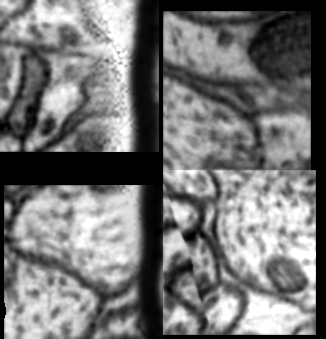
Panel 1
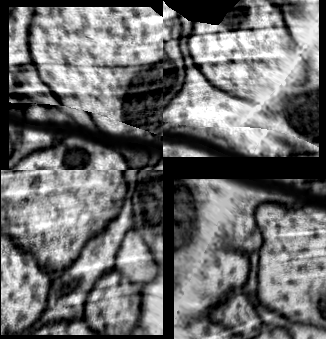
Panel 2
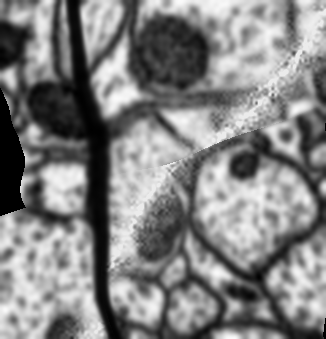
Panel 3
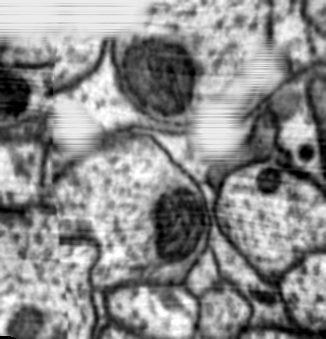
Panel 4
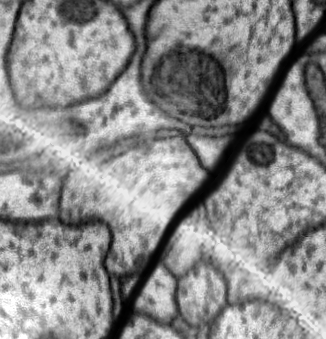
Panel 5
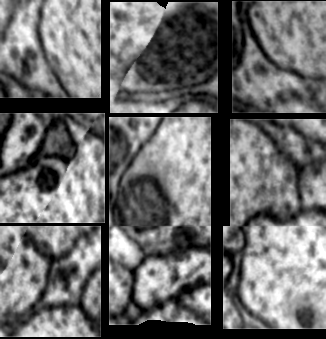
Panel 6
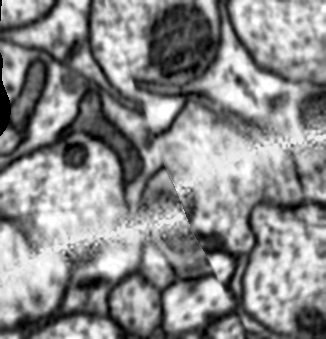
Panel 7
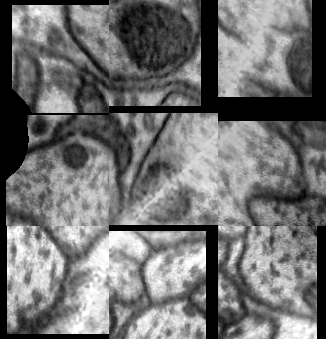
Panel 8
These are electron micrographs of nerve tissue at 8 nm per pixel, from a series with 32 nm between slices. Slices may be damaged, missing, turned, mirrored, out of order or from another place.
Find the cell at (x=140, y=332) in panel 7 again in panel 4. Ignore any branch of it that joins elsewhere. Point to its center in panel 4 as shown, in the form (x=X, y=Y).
(x=223, y=314)

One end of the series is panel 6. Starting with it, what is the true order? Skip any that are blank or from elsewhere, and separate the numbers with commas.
6, 2, 5, 7, 3, 4, 8, 1

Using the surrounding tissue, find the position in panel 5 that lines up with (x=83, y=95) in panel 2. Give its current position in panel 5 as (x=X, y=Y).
(x=257, y=83)

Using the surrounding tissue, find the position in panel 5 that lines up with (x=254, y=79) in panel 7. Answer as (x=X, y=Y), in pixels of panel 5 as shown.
(x=103, y=106)

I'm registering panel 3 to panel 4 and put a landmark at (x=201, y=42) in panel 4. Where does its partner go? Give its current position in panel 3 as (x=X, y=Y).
(x=218, y=25)

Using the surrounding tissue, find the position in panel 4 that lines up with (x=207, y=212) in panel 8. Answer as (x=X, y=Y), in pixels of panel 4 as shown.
(x=139, y=262)

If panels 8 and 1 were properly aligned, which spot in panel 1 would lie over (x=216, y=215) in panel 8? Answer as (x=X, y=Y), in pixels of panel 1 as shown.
(x=171, y=182)

